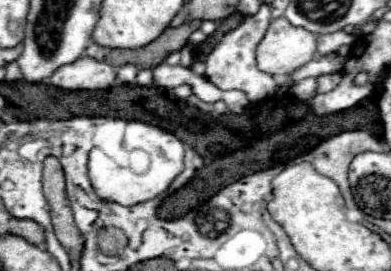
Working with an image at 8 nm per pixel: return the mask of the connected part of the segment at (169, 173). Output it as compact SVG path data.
M134 120L126 124L126 134L120 148L112 152L92 148L88 160L88 176L100 200L134 206L162 194L172 184L172 180L184 170L184 152L186 146L174 134L158 126Z

